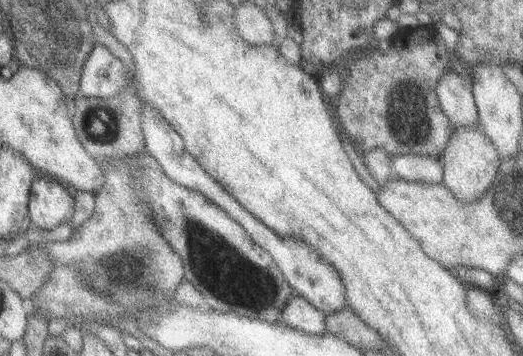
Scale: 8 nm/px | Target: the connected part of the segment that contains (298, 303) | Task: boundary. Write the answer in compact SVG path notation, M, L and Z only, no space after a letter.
M293 294L281 310L281 325L310 335L325 334L325 315L302 297Z

